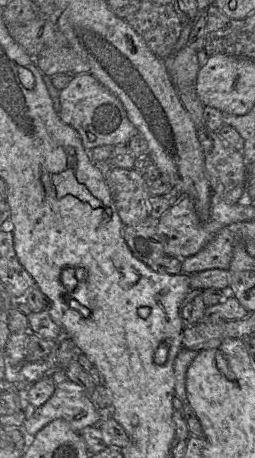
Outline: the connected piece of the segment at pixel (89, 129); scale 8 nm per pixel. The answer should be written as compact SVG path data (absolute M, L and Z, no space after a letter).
M76 74L59 90L61 120L74 128L87 150L101 145L117 145L128 142L136 131L128 119L121 101L92 74Z

